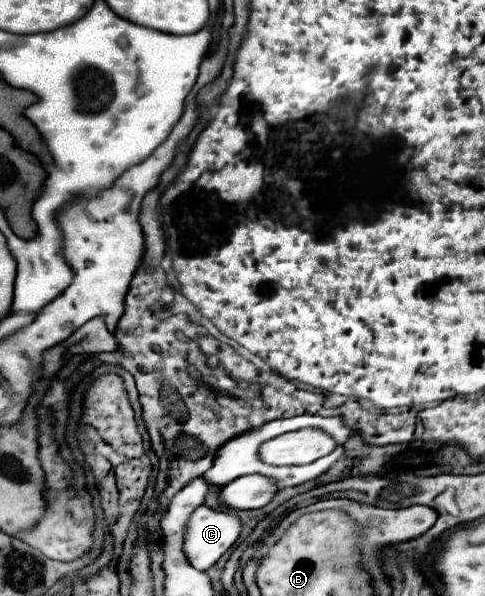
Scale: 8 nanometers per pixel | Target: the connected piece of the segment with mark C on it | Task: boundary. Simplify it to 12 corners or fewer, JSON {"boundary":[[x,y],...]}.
{"boundary":[[200,505],[188,519],[184,555],[210,569],[240,535],[228,511]]}

